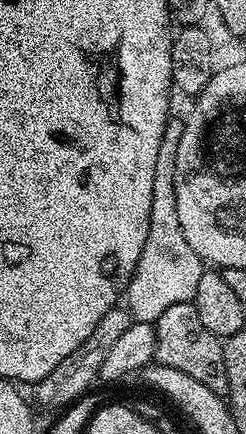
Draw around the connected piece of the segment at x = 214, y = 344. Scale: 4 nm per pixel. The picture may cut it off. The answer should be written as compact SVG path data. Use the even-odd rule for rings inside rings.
M185 301L176 303L176 307L168 307L158 321L153 322L156 331L156 361L159 365L167 365L176 371L184 371L184 375L192 375L199 383L204 383L211 391L225 394L228 387L228 371L224 371L223 338L212 335L208 327L200 320L193 303Z

